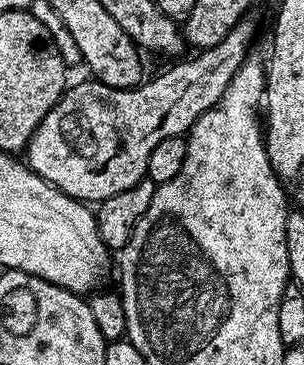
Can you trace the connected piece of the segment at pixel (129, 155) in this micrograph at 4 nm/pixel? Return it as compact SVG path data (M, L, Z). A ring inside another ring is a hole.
M250 18L238 20L236 26L228 30L224 42L201 49L191 60L182 58L171 63L174 65L167 72L160 73L155 80L147 79L137 88L113 88L93 78L86 78L75 88L74 85L67 87L56 106L52 106L52 110L44 114L40 126L36 126L24 149L25 163L52 186L83 202L101 202L136 186L136 182L147 179L148 158L152 158L156 145L164 142L164 138L189 133L194 123L218 103L238 67L251 55L250 47L257 32Z

